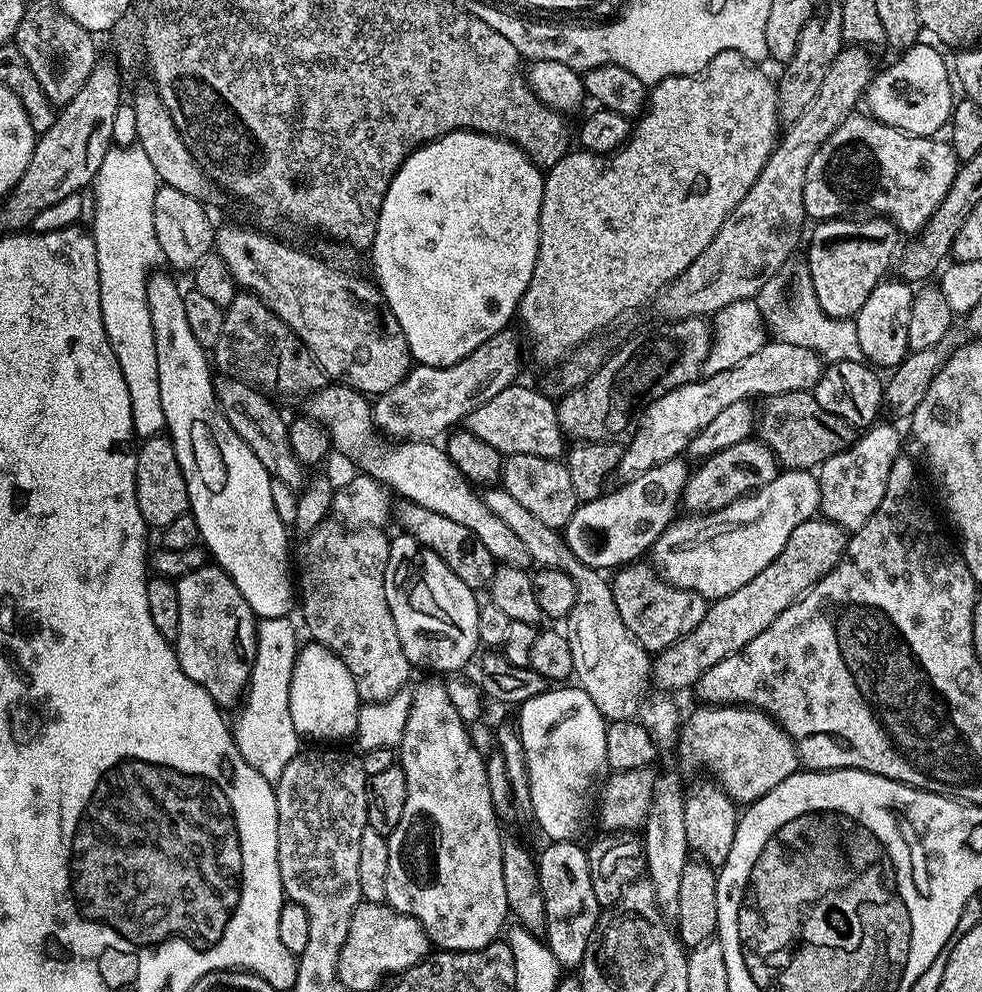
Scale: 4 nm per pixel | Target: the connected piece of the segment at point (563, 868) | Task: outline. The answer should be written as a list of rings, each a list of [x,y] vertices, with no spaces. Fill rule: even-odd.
[[[554,842],[547,845],[546,856],[539,857],[538,867],[540,874],[540,885],[544,893],[552,888],[552,896],[560,896],[560,900],[576,900],[576,904],[582,906],[582,919],[580,919],[581,928],[548,928],[546,943],[548,948],[553,952],[554,958],[557,959],[561,969],[576,968],[584,960],[584,955],[588,952],[590,930],[596,924],[596,919],[602,915],[600,903],[594,896],[594,886],[592,885],[592,864],[590,856],[584,848],[579,852],[576,849],[581,846],[575,843],[573,848],[558,848]],[[560,880],[560,884],[556,884]],[[564,936],[581,936],[584,940],[564,940]]]

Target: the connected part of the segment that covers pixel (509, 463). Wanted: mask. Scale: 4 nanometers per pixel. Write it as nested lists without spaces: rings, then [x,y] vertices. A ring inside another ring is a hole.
[[[514,454],[508,456],[504,462],[502,473],[502,487],[538,518],[546,526],[557,530],[564,530],[578,507],[574,494],[574,482],[570,482],[567,463],[559,459],[551,460],[534,454]]]

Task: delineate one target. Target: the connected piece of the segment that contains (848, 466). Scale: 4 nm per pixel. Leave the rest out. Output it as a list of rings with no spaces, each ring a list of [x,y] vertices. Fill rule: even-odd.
[[[880,422],[869,427],[846,451],[820,465],[818,469],[821,492],[819,511],[823,519],[832,521],[839,528],[855,530],[864,525],[878,510],[886,494],[890,470],[902,454],[900,432],[896,428],[891,428],[896,426],[888,424]]]

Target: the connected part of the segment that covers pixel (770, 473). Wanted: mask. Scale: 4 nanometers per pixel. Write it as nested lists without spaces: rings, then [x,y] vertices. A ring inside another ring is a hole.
[[[756,438],[742,440],[728,449],[714,453],[701,463],[700,469],[689,475],[688,484],[684,487],[683,507],[692,514],[719,512],[720,509],[733,504],[735,500],[766,486],[778,474],[778,461],[767,444]]]

